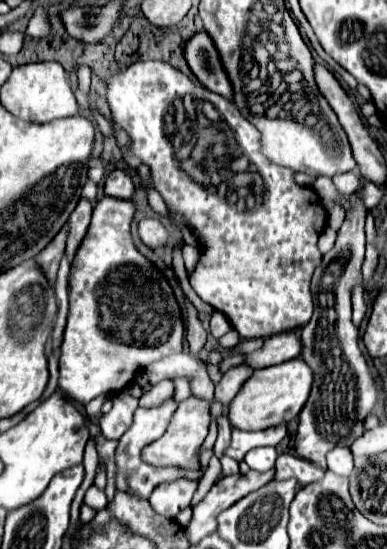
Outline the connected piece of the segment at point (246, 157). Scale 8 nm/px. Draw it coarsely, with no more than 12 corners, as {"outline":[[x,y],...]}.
{"outline":[[167,62],[105,94],[245,340],[307,324],[325,208]]}

